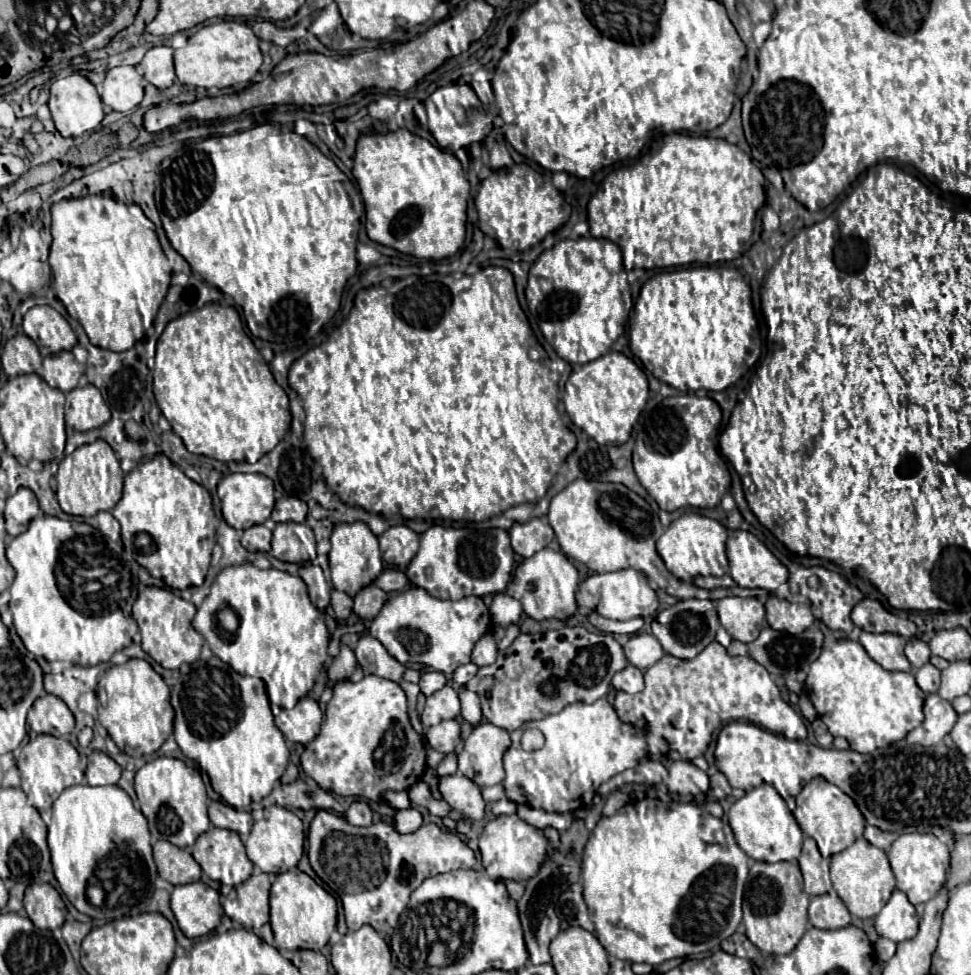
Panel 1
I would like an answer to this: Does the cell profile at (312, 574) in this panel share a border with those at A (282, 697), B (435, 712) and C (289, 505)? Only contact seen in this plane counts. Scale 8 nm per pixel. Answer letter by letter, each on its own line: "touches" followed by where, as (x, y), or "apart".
A: touches (308, 594)
B: apart
C: apart

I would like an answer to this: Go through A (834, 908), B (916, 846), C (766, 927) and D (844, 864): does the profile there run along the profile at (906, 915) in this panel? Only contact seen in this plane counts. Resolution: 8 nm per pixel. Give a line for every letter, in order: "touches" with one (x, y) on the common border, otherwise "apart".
A: apart
B: touches (908, 898)
C: apart
D: touches (882, 906)

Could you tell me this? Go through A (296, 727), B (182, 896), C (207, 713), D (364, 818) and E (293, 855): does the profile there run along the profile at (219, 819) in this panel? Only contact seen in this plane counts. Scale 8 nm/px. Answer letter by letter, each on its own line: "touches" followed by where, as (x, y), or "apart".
A: apart
B: apart
C: touches (234, 807)
D: apart
E: touches (249, 831)

